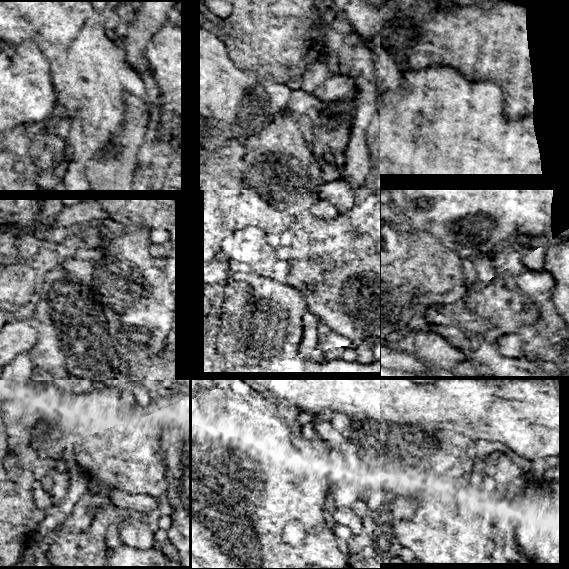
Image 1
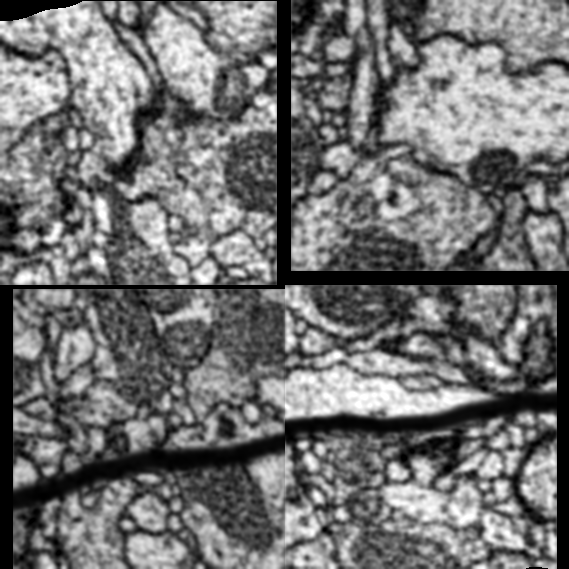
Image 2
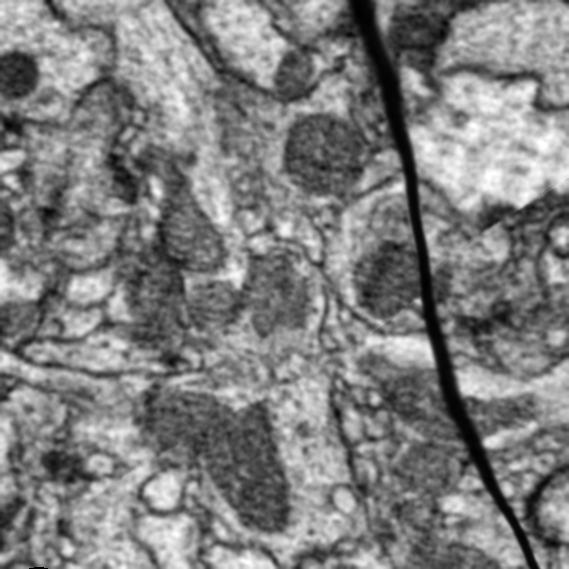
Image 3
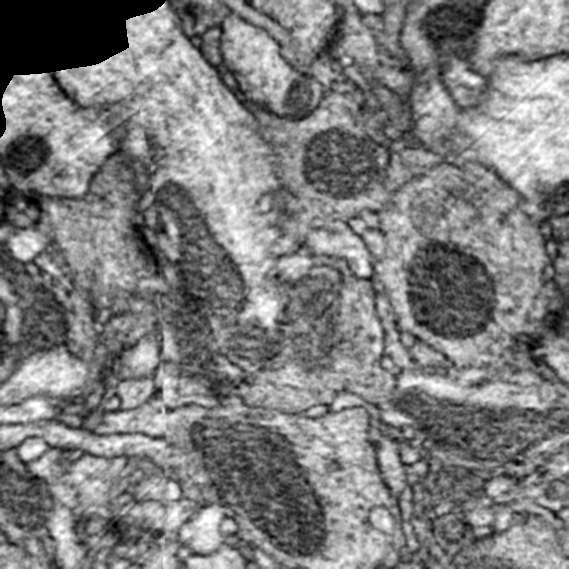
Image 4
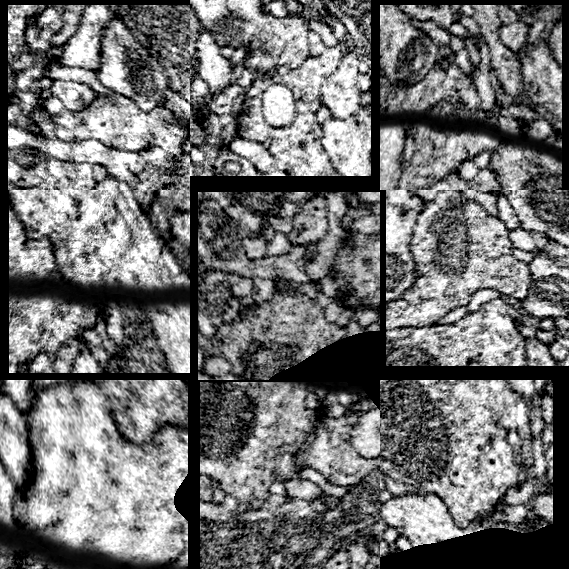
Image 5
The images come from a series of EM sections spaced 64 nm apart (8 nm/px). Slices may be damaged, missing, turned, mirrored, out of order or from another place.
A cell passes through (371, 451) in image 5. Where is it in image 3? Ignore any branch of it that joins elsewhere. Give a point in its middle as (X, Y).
(558, 336)

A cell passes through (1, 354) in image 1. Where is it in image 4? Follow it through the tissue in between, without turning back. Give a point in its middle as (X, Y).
(143, 359)

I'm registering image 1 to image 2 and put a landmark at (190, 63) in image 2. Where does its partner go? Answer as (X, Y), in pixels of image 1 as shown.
(213, 78)

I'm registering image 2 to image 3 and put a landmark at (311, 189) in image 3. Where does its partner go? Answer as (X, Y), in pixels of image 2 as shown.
(256, 212)

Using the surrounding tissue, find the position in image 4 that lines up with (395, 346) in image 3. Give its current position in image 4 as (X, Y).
(425, 385)

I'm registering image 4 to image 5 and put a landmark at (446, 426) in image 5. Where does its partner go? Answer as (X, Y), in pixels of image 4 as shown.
(321, 505)

